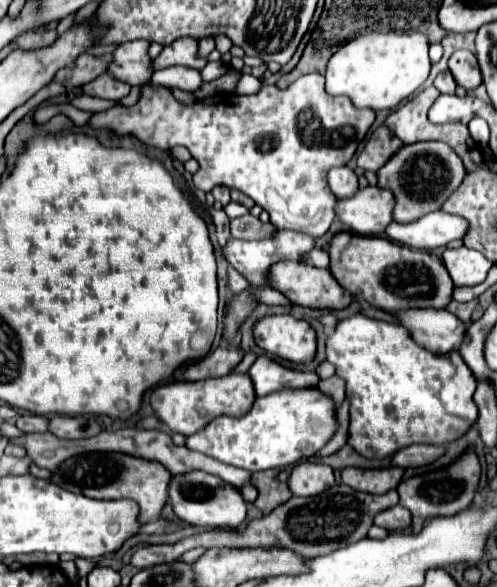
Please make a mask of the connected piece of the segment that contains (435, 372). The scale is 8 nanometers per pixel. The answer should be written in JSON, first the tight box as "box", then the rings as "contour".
{"box":[327,314,479,460],"contour":[[[361,314],[349,316],[341,320],[333,336],[329,336],[327,360],[335,364],[337,376],[347,382],[347,394],[351,398],[351,424],[347,444],[365,458],[385,460],[411,444],[449,444],[461,438],[477,422],[479,412],[473,402],[477,380],[471,374],[469,366],[463,362],[461,354],[433,354],[427,348],[419,346],[399,324],[371,320]]]}

